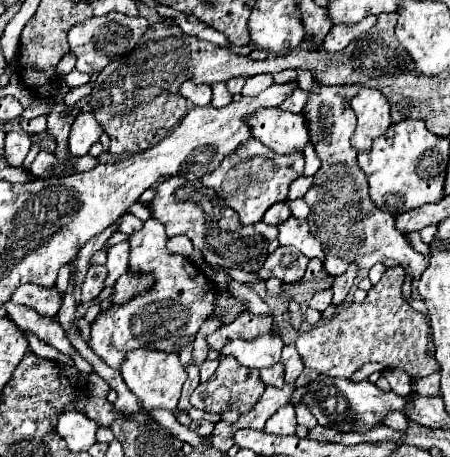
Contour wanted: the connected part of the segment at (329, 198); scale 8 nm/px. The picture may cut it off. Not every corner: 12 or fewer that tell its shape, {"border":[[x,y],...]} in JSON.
{"border":[[318,87],[304,115],[322,167],[306,219],[338,277],[350,263],[420,277],[394,215],[374,207],[350,143],[360,87]]}

